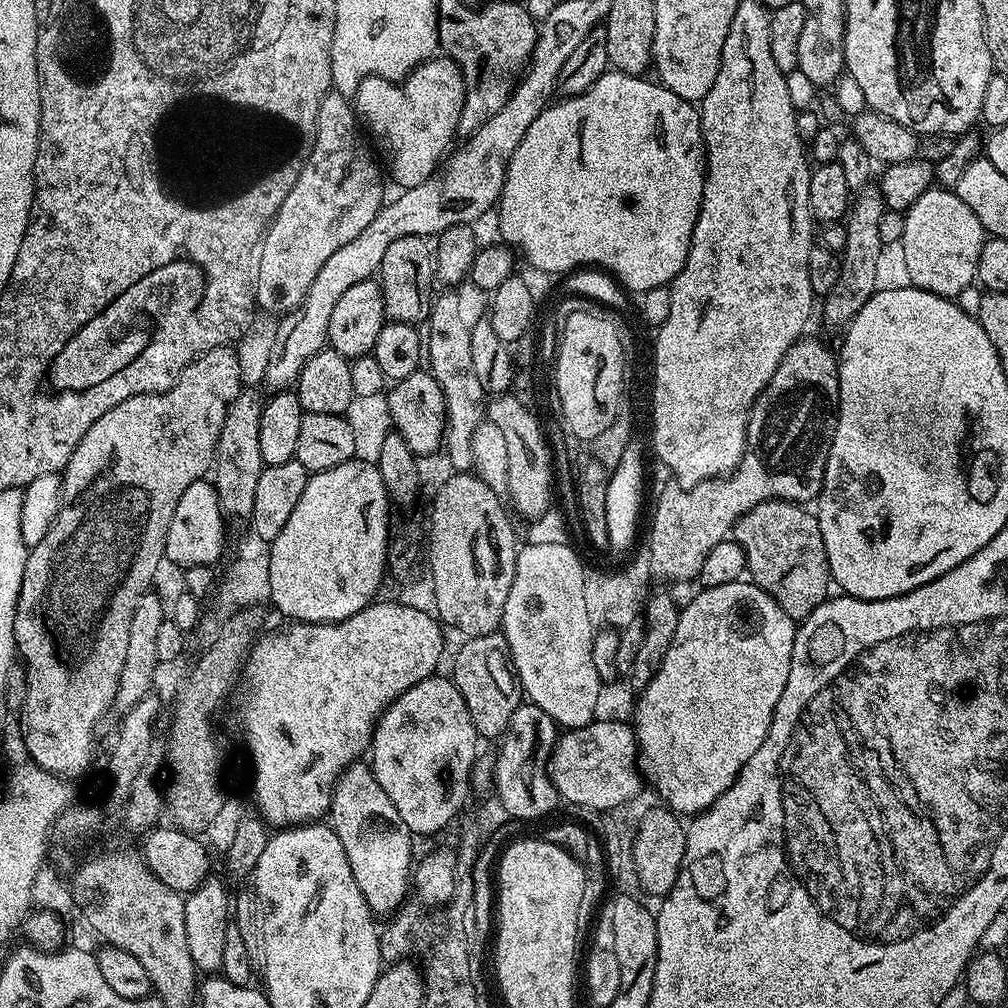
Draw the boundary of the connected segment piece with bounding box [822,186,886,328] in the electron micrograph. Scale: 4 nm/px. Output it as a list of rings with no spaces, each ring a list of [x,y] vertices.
[[[868,186],[851,201],[845,223],[846,244],[839,253],[840,269],[838,282],[834,282],[834,290],[822,297],[824,304],[824,320],[830,327],[847,325],[853,316],[866,306],[866,302],[877,291],[876,275],[880,272],[880,255],[886,252],[882,242],[882,234],[878,234],[878,222],[882,222],[885,211],[884,199],[879,187]]]

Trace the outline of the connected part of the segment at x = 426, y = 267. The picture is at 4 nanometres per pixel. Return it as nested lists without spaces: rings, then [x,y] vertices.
[[[407,236],[398,238],[398,242],[390,242],[380,263],[378,279],[382,290],[384,315],[389,321],[415,325],[427,321],[434,299],[434,252],[425,237]]]

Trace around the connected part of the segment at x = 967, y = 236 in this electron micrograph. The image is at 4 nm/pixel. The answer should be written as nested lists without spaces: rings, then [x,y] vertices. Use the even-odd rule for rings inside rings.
[[[941,186],[928,188],[904,215],[898,248],[902,250],[907,281],[939,297],[957,299],[964,288],[975,283],[978,258],[987,238],[978,216],[955,191]]]

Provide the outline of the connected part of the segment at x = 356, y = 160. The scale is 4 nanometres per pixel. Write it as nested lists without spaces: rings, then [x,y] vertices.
[[[329,90],[318,106],[316,141],[310,150],[310,158],[306,166],[302,166],[298,182],[294,182],[290,194],[286,194],[286,202],[282,202],[276,211],[260,241],[256,307],[261,313],[283,314],[297,308],[302,298],[306,298],[310,282],[318,278],[322,265],[341,246],[346,246],[346,242],[362,234],[384,207],[386,195],[380,181],[382,168],[363,139],[349,97]]]

